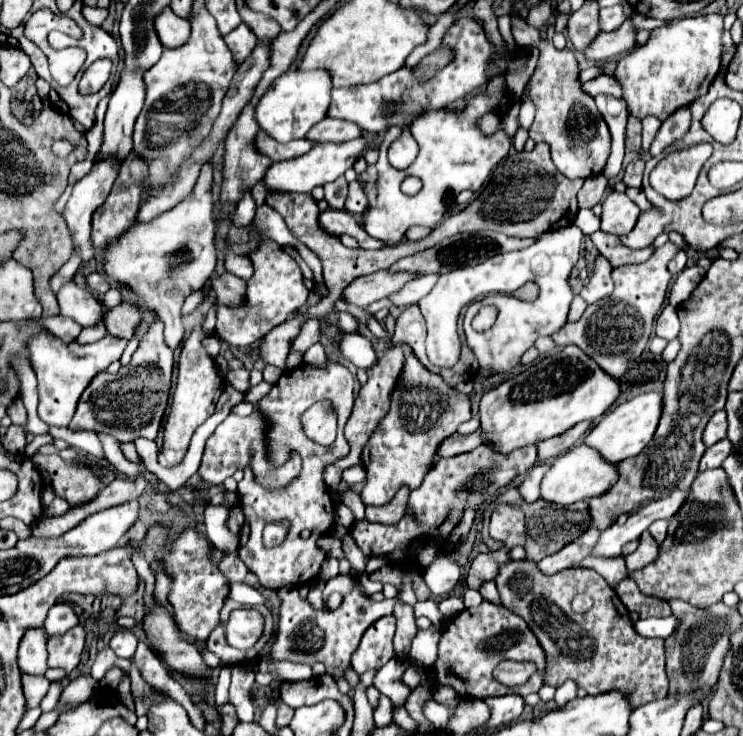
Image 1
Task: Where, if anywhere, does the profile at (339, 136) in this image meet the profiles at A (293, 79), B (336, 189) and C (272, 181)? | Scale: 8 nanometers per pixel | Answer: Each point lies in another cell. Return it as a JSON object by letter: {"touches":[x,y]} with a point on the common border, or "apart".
{"A":{"touches":[313,126]},"B":"apart","C":{"touches":[337,142]}}

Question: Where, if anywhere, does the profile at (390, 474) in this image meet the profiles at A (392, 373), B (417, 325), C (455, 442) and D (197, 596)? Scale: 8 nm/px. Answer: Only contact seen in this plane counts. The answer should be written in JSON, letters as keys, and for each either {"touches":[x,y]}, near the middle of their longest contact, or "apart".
{"A":{"touches":[389,404]},"B":{"touches":[412,350]},"C":{"touches":[443,440]},"D":"apart"}

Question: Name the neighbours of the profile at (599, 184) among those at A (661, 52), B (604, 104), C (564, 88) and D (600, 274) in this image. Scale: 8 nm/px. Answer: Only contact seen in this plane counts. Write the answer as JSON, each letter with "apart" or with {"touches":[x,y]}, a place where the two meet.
{"A":"apart","B":{"touches":[606,178]},"C":{"touches":[593,176]},"D":"apart"}

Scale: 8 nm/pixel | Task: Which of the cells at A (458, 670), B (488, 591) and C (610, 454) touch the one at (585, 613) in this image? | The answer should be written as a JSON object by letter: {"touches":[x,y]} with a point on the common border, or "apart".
{"A":{"touches":[533,634]},"B":{"touches":[498,592]},"C":"apart"}

